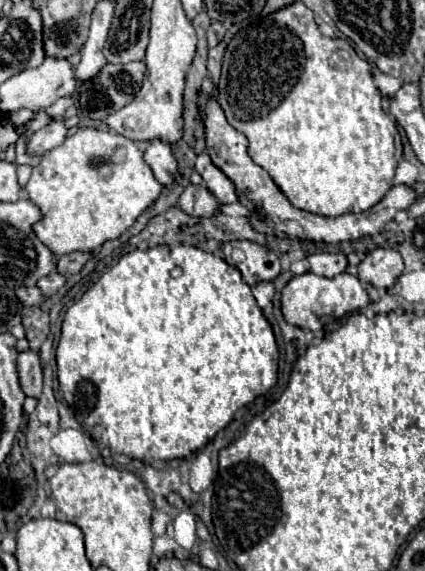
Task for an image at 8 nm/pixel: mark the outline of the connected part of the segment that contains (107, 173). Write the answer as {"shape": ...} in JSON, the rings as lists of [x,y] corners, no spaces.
{"shape":[[[81,127],[73,137],[67,137],[63,145],[45,153],[41,163],[33,167],[25,187],[29,199],[43,211],[43,219],[33,225],[33,231],[55,255],[73,251],[89,253],[101,247],[107,239],[117,239],[151,203],[155,203],[155,199],[161,195],[161,189],[163,185],[157,183],[151,167],[143,163],[143,149],[135,141],[115,131],[95,127]]]}

